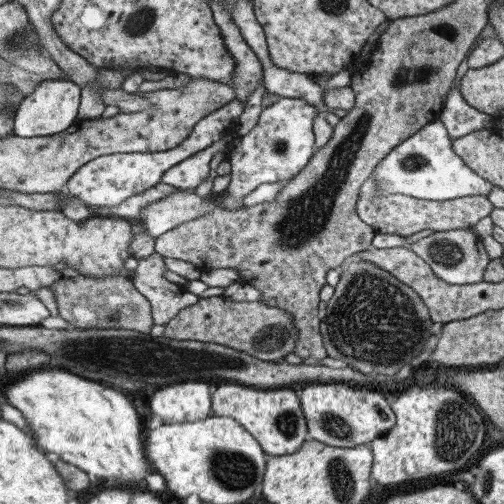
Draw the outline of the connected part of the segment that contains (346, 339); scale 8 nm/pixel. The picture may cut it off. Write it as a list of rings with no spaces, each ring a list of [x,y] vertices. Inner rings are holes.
[[[361,259],[351,261],[341,273],[320,317],[318,327],[327,356],[345,362],[376,382],[393,378],[397,370],[421,354],[429,338],[437,339],[431,330],[434,324],[419,295],[392,274]],[[419,330],[421,342],[415,342]]]

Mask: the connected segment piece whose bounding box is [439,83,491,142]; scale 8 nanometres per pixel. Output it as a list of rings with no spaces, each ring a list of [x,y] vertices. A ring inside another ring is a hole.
[[[453,83],[452,86],[447,92],[447,100],[441,106],[439,116],[450,142],[474,130],[482,129],[486,126],[486,122],[491,120],[491,116],[485,116],[482,112],[471,108],[460,97],[457,83]]]

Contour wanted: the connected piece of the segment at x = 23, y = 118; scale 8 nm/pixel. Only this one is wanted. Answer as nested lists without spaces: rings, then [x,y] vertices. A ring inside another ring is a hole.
[[[68,79],[46,80],[25,95],[14,112],[12,133],[20,137],[49,136],[65,130],[75,121],[80,101],[80,87]]]

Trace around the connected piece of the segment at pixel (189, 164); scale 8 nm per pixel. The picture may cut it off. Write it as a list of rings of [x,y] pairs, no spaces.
[[[229,132],[207,148],[171,166],[161,175],[160,182],[172,186],[174,190],[194,190],[209,172],[209,160],[215,153],[225,153],[234,137],[234,133]]]

